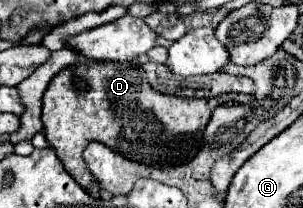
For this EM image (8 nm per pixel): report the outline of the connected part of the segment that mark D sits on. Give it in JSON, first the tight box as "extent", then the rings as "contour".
{"extent":[42,60,218,190],"contour":[[[86,60],[86,62],[76,62],[62,72],[58,72],[42,98],[42,122],[44,122],[44,136],[48,144],[56,150],[58,158],[62,160],[66,172],[84,188],[88,190],[94,182],[93,175],[84,164],[82,152],[84,146],[90,140],[104,142],[110,146],[114,152],[124,154],[130,160],[148,164],[148,166],[168,166],[168,164],[184,164],[196,156],[200,150],[200,140],[202,140],[202,130],[206,128],[212,110],[216,108],[218,98],[204,100],[204,98],[180,98],[180,96],[170,96],[154,90],[148,80],[144,78],[146,72],[142,66],[132,64],[132,62],[96,62],[96,60]]]}

